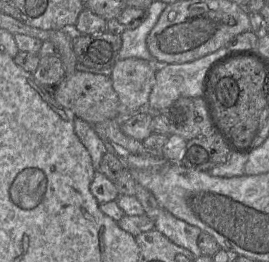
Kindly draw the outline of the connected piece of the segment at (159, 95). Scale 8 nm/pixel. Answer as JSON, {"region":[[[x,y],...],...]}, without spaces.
{"region":[[[225,46],[197,60],[158,69],[147,108],[160,113],[181,97],[201,97],[211,67],[230,50]]]}

